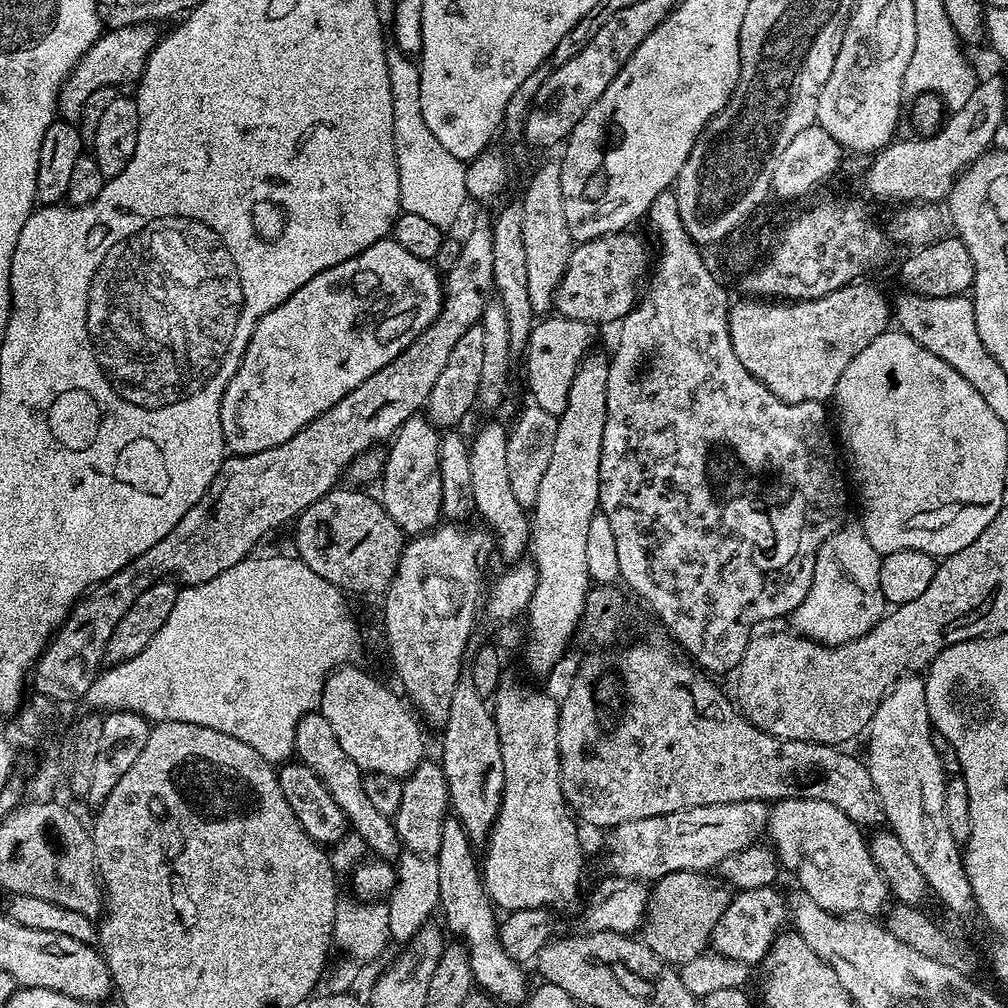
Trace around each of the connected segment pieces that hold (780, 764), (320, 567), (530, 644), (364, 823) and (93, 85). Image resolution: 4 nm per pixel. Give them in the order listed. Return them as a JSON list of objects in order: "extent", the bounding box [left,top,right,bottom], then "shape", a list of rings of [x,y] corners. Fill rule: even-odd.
[{"extent":[558,640,885,830],"shape":[[[644,640],[641,644],[636,644],[633,648],[628,648],[621,654],[620,680],[624,683],[624,696],[628,701],[624,704],[624,713],[621,714],[620,721],[616,724],[616,729],[609,736],[604,736],[603,730],[600,729],[600,716],[596,713],[596,696],[592,693],[592,679],[596,676],[594,669],[586,669],[569,686],[564,700],[562,696],[562,699],[559,701],[558,750],[560,751],[560,785],[564,791],[564,801],[567,802],[569,809],[581,821],[584,819],[586,823],[593,824],[596,828],[611,830],[617,828],[619,824],[634,822],[638,818],[654,818],[662,814],[681,812],[687,808],[697,808],[698,806],[706,806],[707,804],[729,804],[730,802],[746,802],[747,800],[775,802],[778,800],[787,800],[788,797],[793,796],[794,798],[814,798],[818,802],[830,802],[830,806],[838,806],[838,810],[842,810],[842,814],[846,814],[855,824],[861,826],[867,826],[867,824],[880,826],[885,823],[884,811],[878,798],[878,790],[874,790],[874,778],[870,778],[868,765],[861,757],[859,760],[858,757],[851,756],[850,753],[844,752],[848,750],[840,746],[811,744],[805,740],[783,740],[777,736],[766,734],[760,728],[755,728],[752,723],[740,715],[737,705],[729,697],[728,701],[708,681],[711,679],[695,663],[689,662],[671,643],[668,644],[659,644],[656,640]]]},{"extent":[294,486,406,596],"shape":[[[337,486],[326,493],[318,502],[314,502],[305,512],[300,513],[294,521],[296,527],[296,552],[300,560],[309,568],[309,573],[318,578],[326,578],[341,592],[348,594],[361,592],[364,596],[376,596],[387,592],[398,570],[398,562],[404,553],[406,537],[402,529],[386,514],[384,505],[375,495],[367,496],[367,491],[355,487]]]},{"extent":[523,354,609,672],"shape":[[[589,354],[585,356],[584,363],[576,369],[574,374],[574,382],[570,382],[570,394],[566,398],[566,410],[562,410],[562,414],[556,422],[556,433],[554,434],[554,451],[550,454],[550,466],[546,466],[546,474],[542,476],[542,486],[538,486],[538,498],[536,504],[530,510],[530,523],[532,526],[532,539],[530,541],[530,556],[536,566],[536,585],[534,586],[534,594],[528,603],[528,611],[526,613],[526,629],[527,644],[523,649],[524,660],[528,663],[528,668],[532,672],[548,672],[560,659],[564,656],[564,651],[568,648],[568,643],[577,635],[580,620],[583,618],[583,608],[586,606],[586,600],[592,579],[586,570],[586,538],[590,531],[590,522],[598,514],[600,506],[600,463],[602,462],[602,434],[606,430],[606,414],[608,407],[606,406],[606,382],[608,381],[608,362],[609,357],[595,356]]]},{"extent":[294,710,402,862],"shape":[[[319,710],[307,712],[300,719],[298,730],[294,730],[294,746],[296,747],[295,759],[310,770],[314,770],[314,774],[318,774],[322,786],[330,790],[330,798],[338,802],[338,806],[348,820],[349,829],[360,836],[365,849],[373,857],[387,862],[395,861],[402,852],[400,835],[396,833],[395,823],[370,803],[366,790],[362,790],[365,773],[356,765],[354,758],[350,758],[350,754],[342,750],[338,738],[334,738],[334,729],[330,727],[330,722],[326,722],[326,718]]]},{"extent":[56,24,158,122],"shape":[[[135,24],[134,26],[122,26],[121,28],[113,28],[105,31],[98,39],[92,43],[90,50],[86,50],[86,54],[82,54],[82,58],[74,66],[71,74],[64,79],[64,85],[60,88],[60,96],[56,100],[56,107],[59,115],[69,122],[76,122],[80,119],[80,111],[86,102],[86,98],[90,98],[90,94],[94,94],[94,90],[102,90],[103,88],[116,88],[120,84],[135,85],[139,81],[140,76],[144,73],[146,62],[152,53],[152,47],[155,46],[158,39],[157,25],[151,24]]]}]

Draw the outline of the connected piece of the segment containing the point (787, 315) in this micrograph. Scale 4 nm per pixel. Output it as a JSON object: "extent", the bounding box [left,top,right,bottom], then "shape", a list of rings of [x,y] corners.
{"extent":[728,282,894,404],"shape":[[[868,282],[847,284],[844,288],[834,290],[817,300],[769,302],[759,298],[740,298],[737,304],[735,301],[728,309],[728,329],[730,330],[730,342],[734,346],[734,354],[738,354],[738,362],[742,362],[742,366],[746,366],[746,370],[750,370],[750,374],[754,374],[754,378],[758,378],[758,382],[762,382],[762,386],[766,386],[766,390],[770,390],[770,394],[774,394],[782,402],[797,404],[798,402],[831,401],[836,394],[838,378],[842,378],[842,370],[846,370],[846,366],[850,366],[850,362],[854,362],[854,358],[858,358],[858,354],[862,354],[862,350],[866,350],[866,346],[870,346],[870,342],[874,342],[874,338],[878,338],[882,333],[889,331],[894,320],[893,305],[890,300],[884,297],[883,290],[876,284],[864,283]]]}

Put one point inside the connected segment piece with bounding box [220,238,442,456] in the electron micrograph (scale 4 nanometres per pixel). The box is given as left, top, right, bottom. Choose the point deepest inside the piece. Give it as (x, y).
(305, 355)

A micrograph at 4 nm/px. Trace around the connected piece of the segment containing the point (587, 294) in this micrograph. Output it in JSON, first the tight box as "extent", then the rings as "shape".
{"extent":[554,230,648,326],"shape":[[[632,230],[611,232],[609,236],[585,240],[573,247],[568,269],[556,291],[554,308],[559,315],[599,326],[611,320],[623,320],[625,314],[636,307],[645,279],[644,259],[648,256],[648,244],[634,233]]]}

